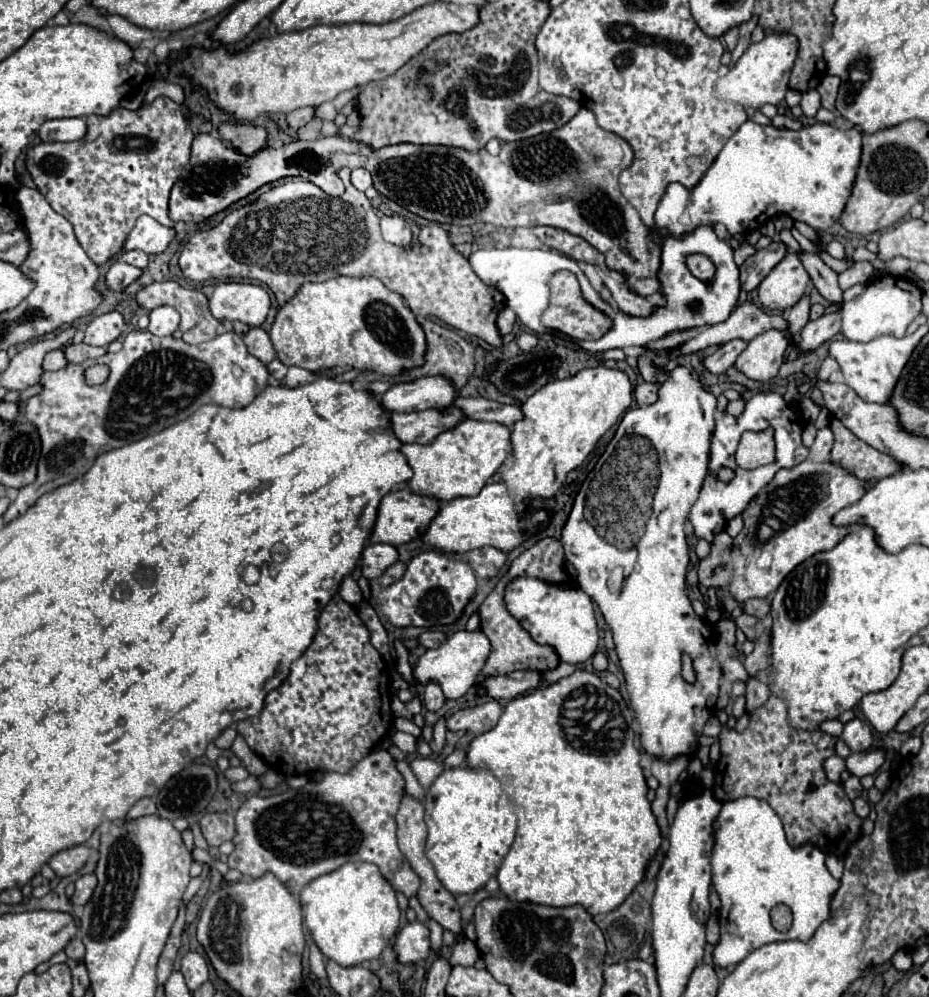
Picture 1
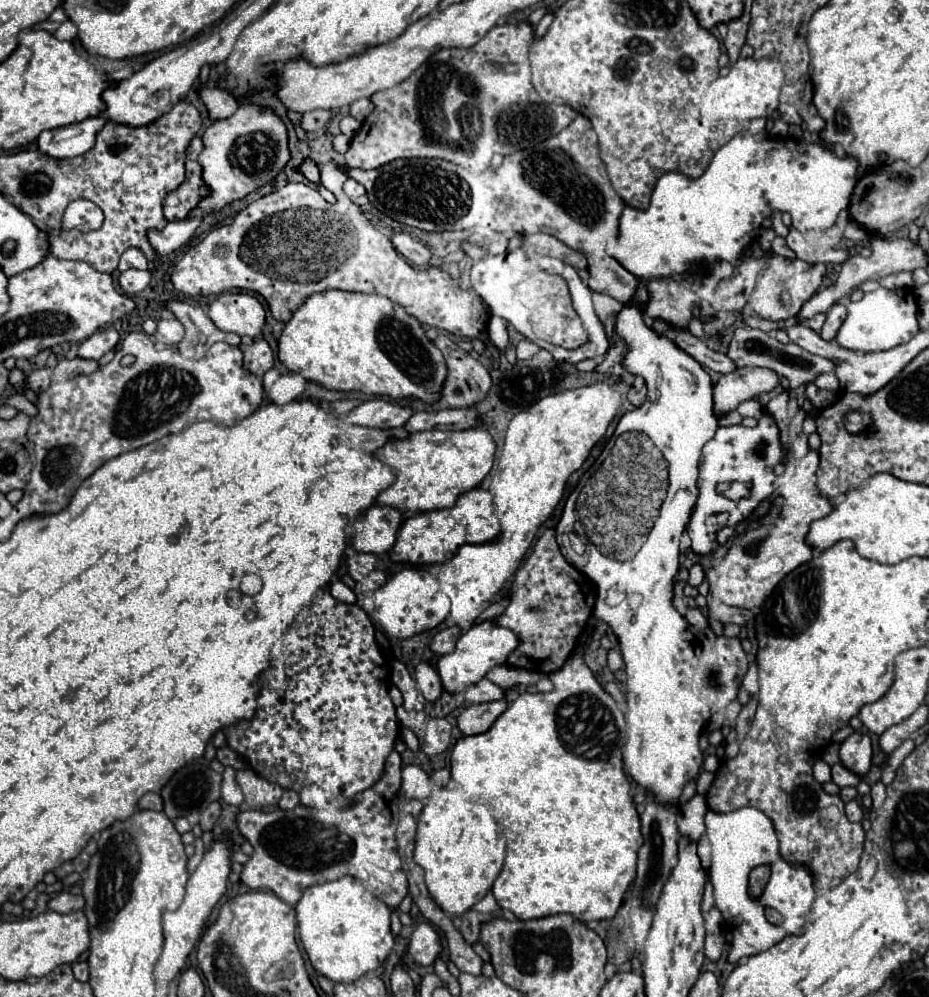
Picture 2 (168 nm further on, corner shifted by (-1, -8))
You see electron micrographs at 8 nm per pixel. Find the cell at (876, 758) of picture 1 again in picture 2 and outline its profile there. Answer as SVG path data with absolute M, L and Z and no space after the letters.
M834 764L832 766L832 782L836 782L840 788L844 788L844 786L858 786L860 776L854 774L852 770L844 768L842 764Z

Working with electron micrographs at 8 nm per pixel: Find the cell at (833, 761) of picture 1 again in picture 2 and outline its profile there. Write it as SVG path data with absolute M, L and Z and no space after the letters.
M821 758L817 759L816 764L814 764L814 778L816 778L820 784L832 780L832 770L830 770L830 766Z

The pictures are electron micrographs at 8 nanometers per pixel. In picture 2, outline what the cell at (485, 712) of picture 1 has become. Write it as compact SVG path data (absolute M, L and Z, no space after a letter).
M506 700L488 702L488 704L472 704L458 716L458 728L464 736L476 736L490 730L490 726L498 720L498 716L506 710Z

